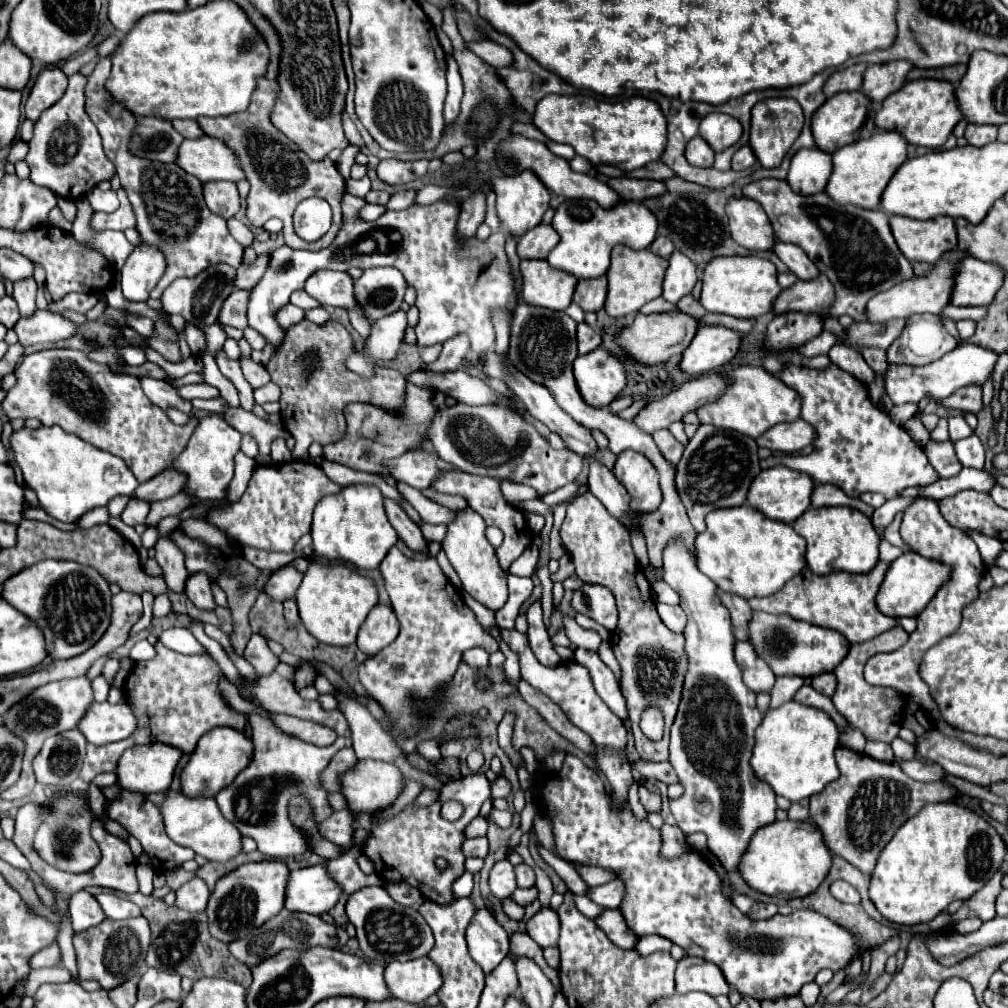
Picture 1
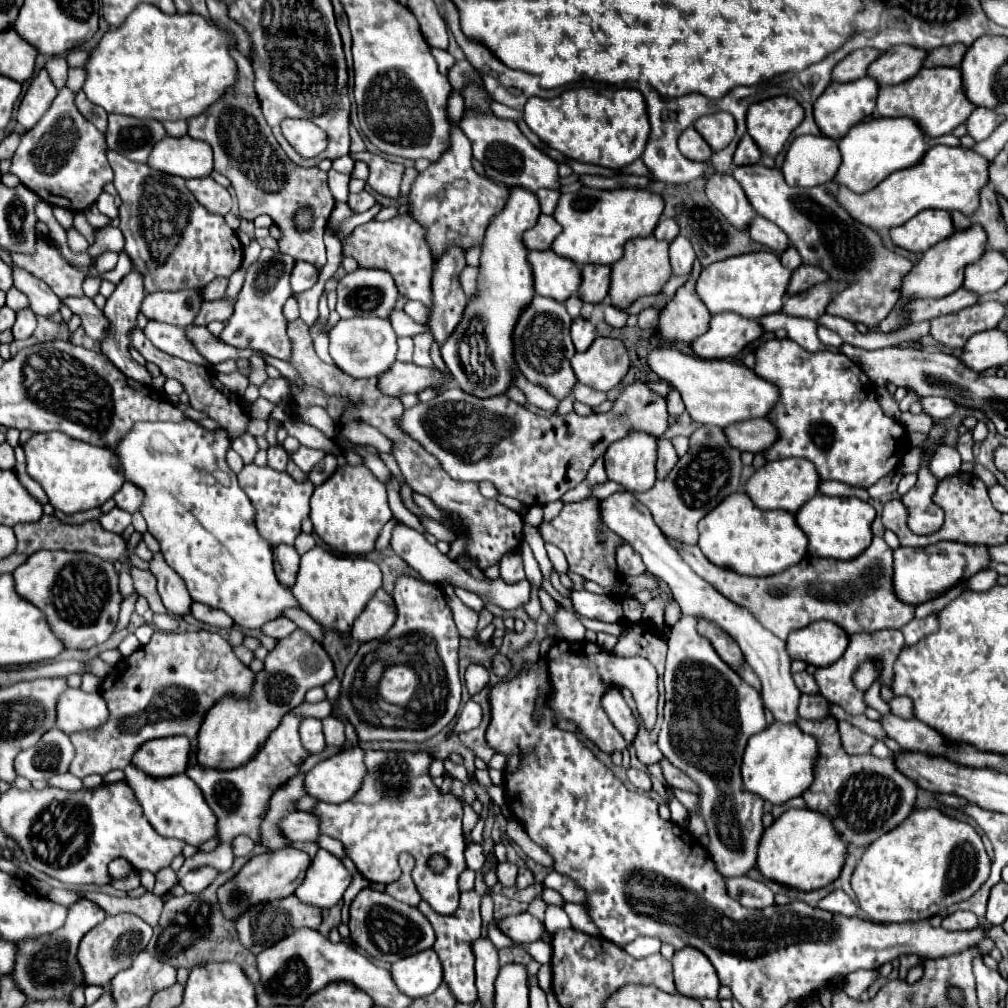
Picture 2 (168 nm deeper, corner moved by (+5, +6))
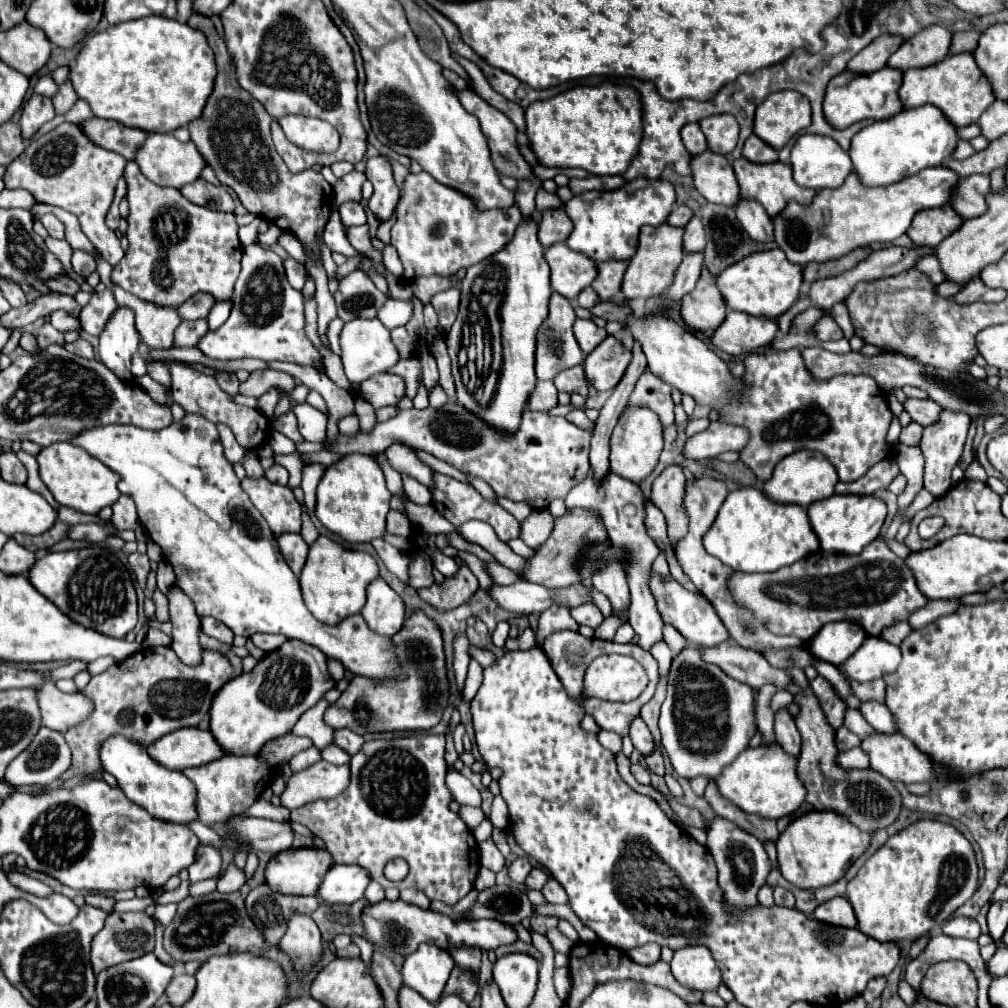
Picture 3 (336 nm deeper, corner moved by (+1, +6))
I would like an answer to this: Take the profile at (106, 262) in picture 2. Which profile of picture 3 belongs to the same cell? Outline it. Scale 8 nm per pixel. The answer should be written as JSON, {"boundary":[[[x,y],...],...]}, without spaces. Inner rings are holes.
{"boundary":[[[65,121],[47,135],[31,141],[25,153],[7,167],[3,181],[7,189],[23,187],[31,191],[39,203],[49,203],[77,215],[83,233],[101,251],[103,259],[109,265],[117,265],[123,257],[123,249],[117,235],[105,225],[105,215],[125,163],[119,153],[95,145],[79,123]]]}

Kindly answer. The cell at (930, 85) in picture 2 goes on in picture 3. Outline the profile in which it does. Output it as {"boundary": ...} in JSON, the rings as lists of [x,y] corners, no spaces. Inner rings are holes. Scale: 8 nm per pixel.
{"boundary":[[[959,53],[949,55],[943,61],[925,67],[925,69],[913,69],[903,73],[903,85],[899,89],[899,99],[905,109],[921,107],[921,105],[935,105],[943,111],[943,115],[957,127],[967,127],[975,123],[981,113],[995,101],[993,91],[985,75],[979,71],[975,59],[971,53]]]}

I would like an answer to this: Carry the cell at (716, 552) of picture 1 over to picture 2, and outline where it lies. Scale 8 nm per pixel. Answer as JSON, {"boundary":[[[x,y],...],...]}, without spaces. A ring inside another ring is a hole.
{"boundary":[[[747,493],[729,495],[699,521],[699,549],[717,567],[731,569],[739,575],[767,577],[799,563],[807,553],[807,535],[799,529],[795,515],[789,511],[761,511]]]}

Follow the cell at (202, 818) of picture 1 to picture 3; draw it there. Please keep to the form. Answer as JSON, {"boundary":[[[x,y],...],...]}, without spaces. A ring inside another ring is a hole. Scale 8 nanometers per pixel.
{"boundary":[[[113,735],[101,747],[101,763],[103,769],[119,781],[119,787],[127,795],[127,799],[141,805],[145,811],[149,811],[151,817],[157,817],[167,823],[181,823],[181,825],[187,825],[189,821],[195,821],[199,817],[197,789],[191,783],[191,779],[187,779],[181,771],[171,771],[155,763],[147,755],[143,745],[127,741],[121,735]]]}

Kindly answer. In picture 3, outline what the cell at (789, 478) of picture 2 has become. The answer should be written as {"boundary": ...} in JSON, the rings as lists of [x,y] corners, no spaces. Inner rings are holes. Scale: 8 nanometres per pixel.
{"boundary":[[[795,451],[775,465],[771,479],[767,479],[761,485],[761,491],[775,503],[783,503],[783,505],[793,503],[793,505],[809,507],[813,501],[833,495],[833,487],[837,481],[839,479],[835,467],[831,467],[831,463],[823,459],[823,455],[819,455],[817,451]]]}

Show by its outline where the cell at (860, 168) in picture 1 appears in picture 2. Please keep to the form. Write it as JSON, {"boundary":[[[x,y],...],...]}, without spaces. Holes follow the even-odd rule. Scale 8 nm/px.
{"boundary":[[[879,117],[851,127],[849,133],[839,141],[839,151],[843,163],[835,175],[835,181],[849,187],[853,193],[867,193],[897,169],[915,167],[923,159],[927,143],[923,131],[919,131],[919,127],[911,123],[911,119]]]}

